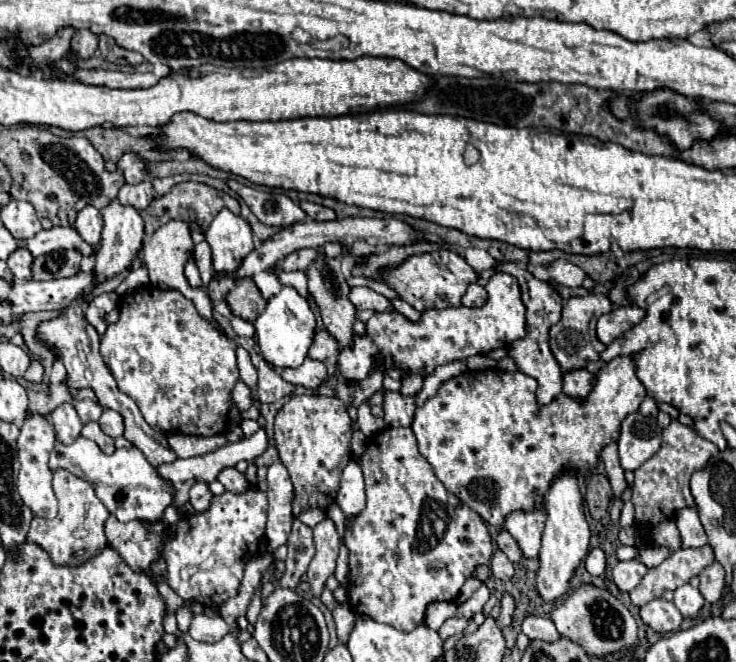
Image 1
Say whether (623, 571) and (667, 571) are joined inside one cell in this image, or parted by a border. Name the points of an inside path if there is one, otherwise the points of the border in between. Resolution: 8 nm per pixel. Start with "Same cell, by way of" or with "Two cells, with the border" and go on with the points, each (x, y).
Two cells, with the border (627, 595), (634, 588), (636, 588), (638, 584), (640, 584), (642, 578), (650, 571), (650, 568)

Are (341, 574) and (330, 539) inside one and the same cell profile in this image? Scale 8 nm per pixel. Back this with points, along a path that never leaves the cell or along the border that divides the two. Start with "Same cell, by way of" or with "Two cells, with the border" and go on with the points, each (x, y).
Two cells, with the border (333, 574), (335, 572), (335, 565), (339, 554), (339, 549), (343, 543)

